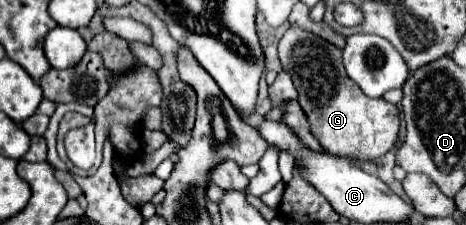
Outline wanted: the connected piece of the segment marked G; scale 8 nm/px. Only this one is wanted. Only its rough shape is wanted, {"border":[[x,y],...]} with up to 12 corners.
{"border":[[291,24],[279,60],[329,154],[377,160],[399,110],[345,74],[341,50]]}

